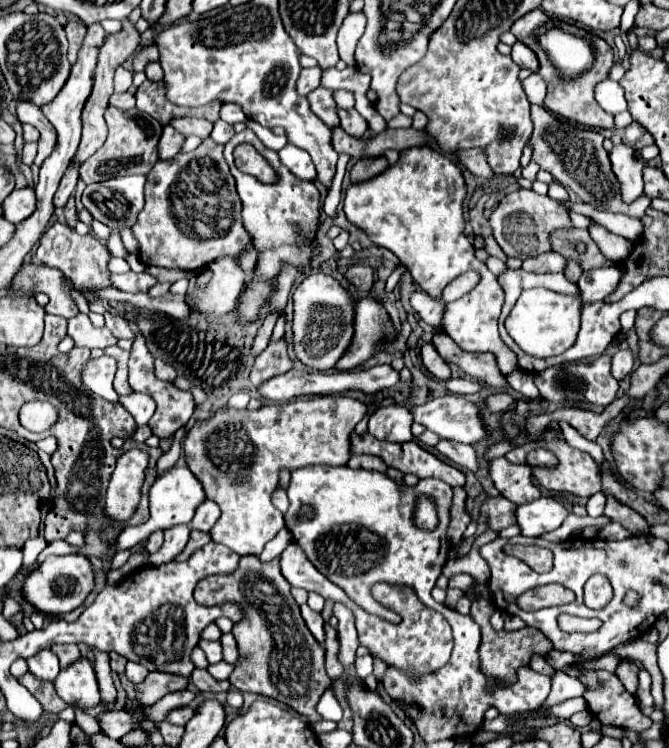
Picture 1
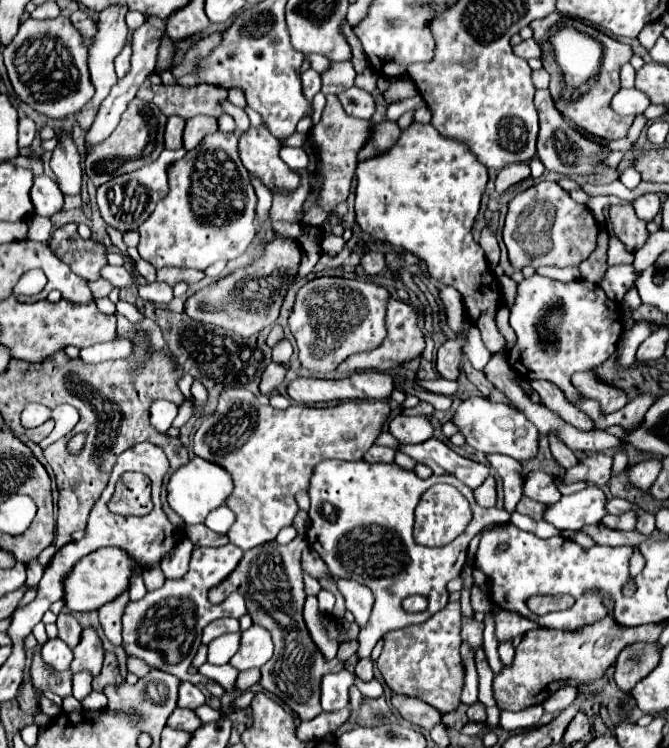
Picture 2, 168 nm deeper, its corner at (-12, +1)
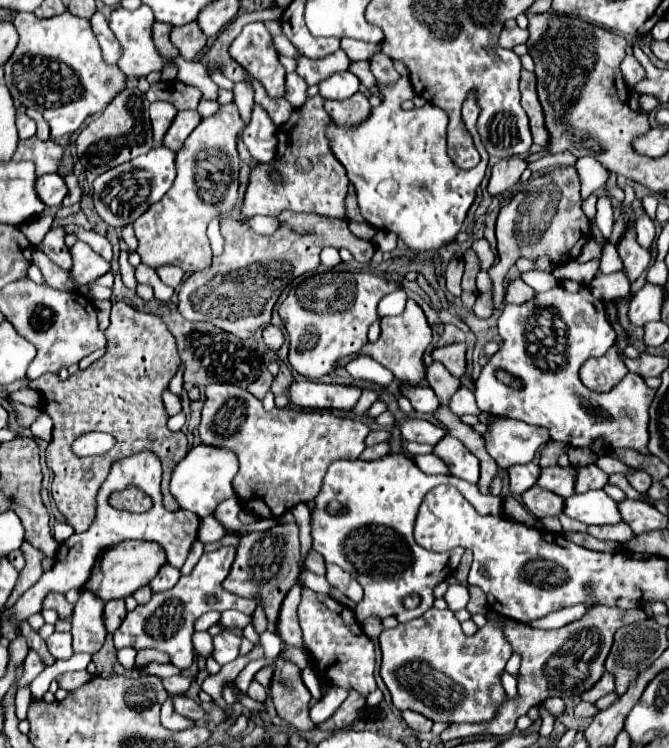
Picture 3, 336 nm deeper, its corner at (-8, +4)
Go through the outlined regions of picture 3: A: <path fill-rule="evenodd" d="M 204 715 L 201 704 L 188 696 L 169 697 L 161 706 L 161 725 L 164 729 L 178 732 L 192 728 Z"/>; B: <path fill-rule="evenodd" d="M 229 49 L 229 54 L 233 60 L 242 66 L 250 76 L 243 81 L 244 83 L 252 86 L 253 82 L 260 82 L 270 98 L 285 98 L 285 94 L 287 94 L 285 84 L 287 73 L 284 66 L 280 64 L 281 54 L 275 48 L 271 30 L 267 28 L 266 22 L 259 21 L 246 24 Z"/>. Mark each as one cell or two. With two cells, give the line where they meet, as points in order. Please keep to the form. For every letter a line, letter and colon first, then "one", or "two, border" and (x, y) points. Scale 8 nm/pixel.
A: two, border (171, 697), (172, 708), (195, 722)
B: one

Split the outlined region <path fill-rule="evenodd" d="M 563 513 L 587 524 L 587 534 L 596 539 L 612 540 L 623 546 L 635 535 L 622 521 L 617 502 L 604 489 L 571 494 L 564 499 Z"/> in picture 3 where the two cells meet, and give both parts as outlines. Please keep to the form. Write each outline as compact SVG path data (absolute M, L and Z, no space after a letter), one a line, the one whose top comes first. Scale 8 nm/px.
M604 489L573 493L564 499L563 513L587 525L605 525L622 521L618 505Z
M624 521L605 525L587 525L587 534L596 539L618 542L622 546L635 535Z

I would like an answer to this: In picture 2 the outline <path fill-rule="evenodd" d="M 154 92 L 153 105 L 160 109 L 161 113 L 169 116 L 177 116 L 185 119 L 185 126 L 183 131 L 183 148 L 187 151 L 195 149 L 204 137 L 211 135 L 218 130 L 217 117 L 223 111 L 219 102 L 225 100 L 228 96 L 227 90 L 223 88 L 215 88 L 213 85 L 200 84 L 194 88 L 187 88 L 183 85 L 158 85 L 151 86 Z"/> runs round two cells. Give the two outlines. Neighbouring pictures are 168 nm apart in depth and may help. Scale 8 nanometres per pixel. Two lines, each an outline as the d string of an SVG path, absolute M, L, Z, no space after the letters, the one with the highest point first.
M160 84L151 88L154 92L153 105L162 114L166 117L182 117L185 120L197 115L219 117L223 113L219 102L228 96L227 90L208 84L196 85L194 88Z
M197 115L185 120L183 131L183 148L187 151L195 149L204 137L218 130L217 118L207 115Z

